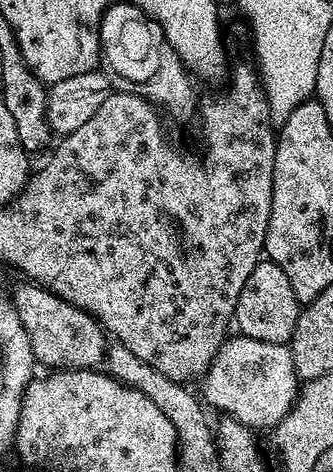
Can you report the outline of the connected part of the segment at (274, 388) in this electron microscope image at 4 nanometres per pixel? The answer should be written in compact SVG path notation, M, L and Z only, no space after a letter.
M247 335L229 336L202 378L202 397L221 414L248 425L254 431L271 430L290 412L298 396L298 378L288 345L266 343Z

